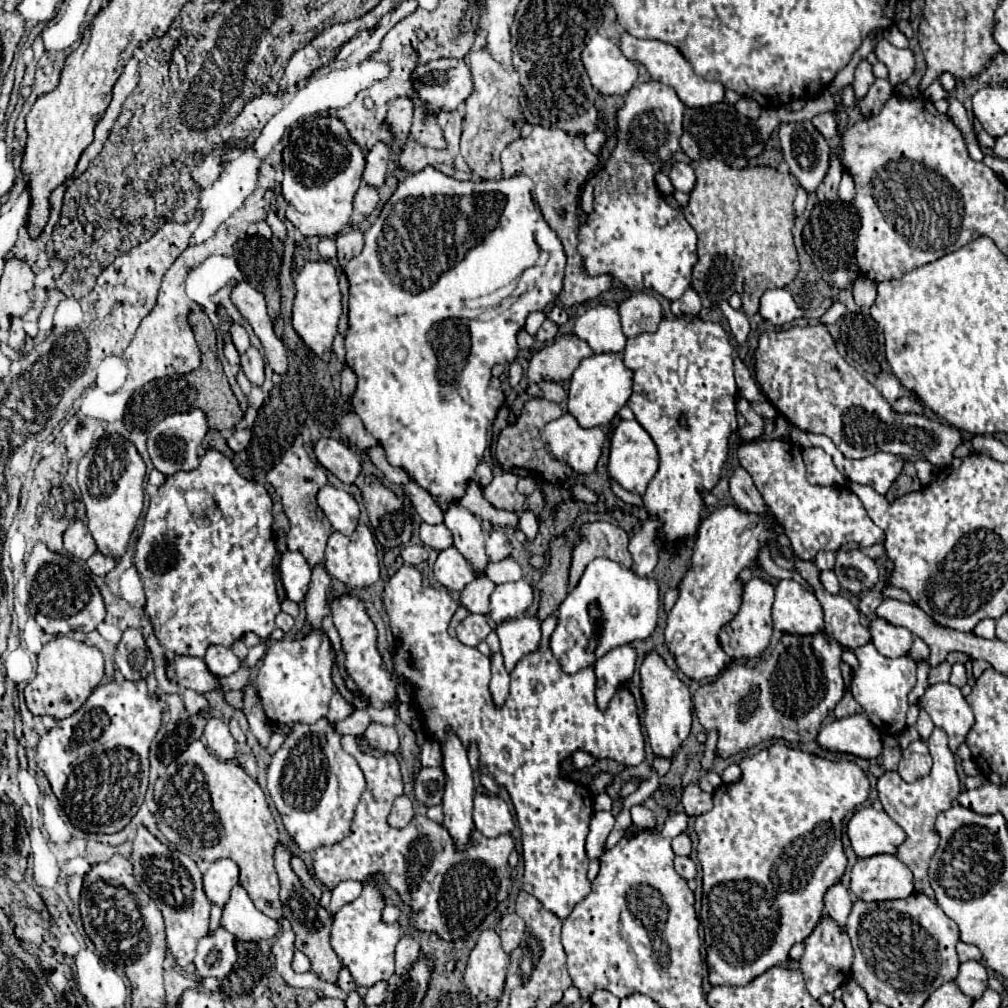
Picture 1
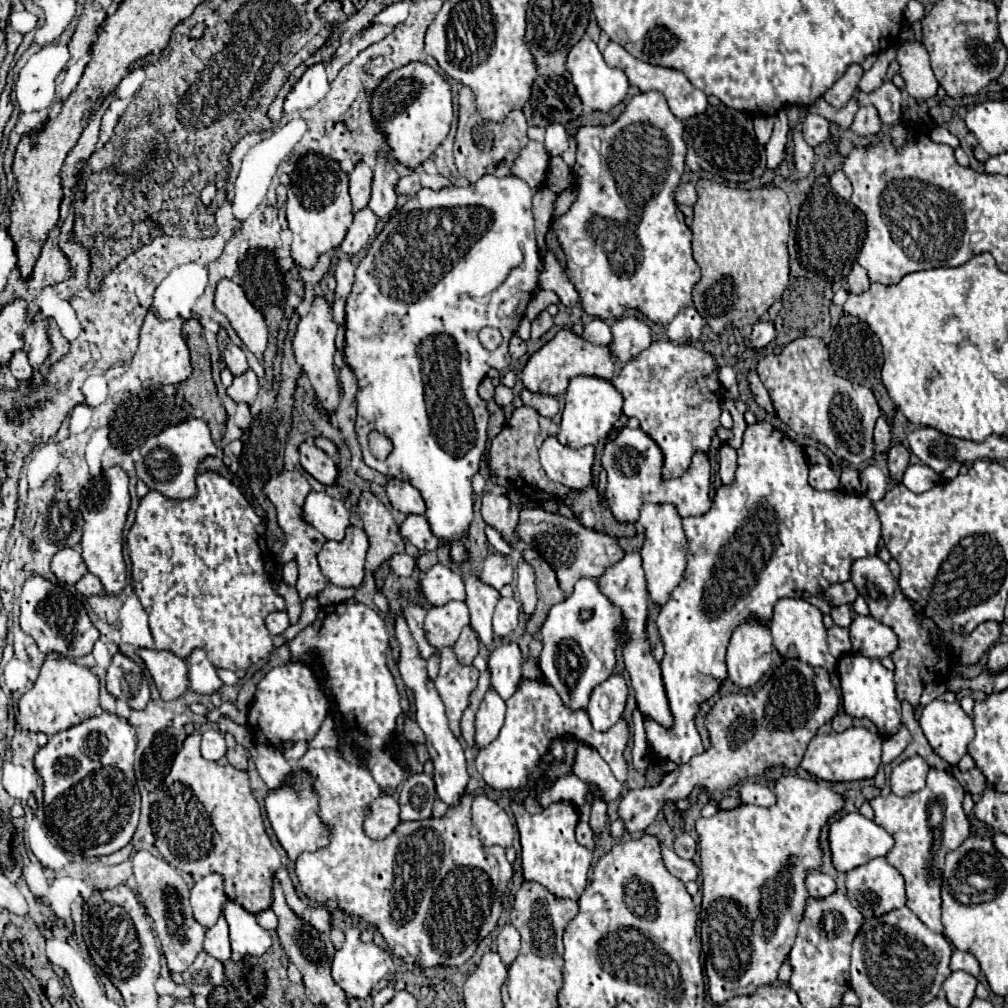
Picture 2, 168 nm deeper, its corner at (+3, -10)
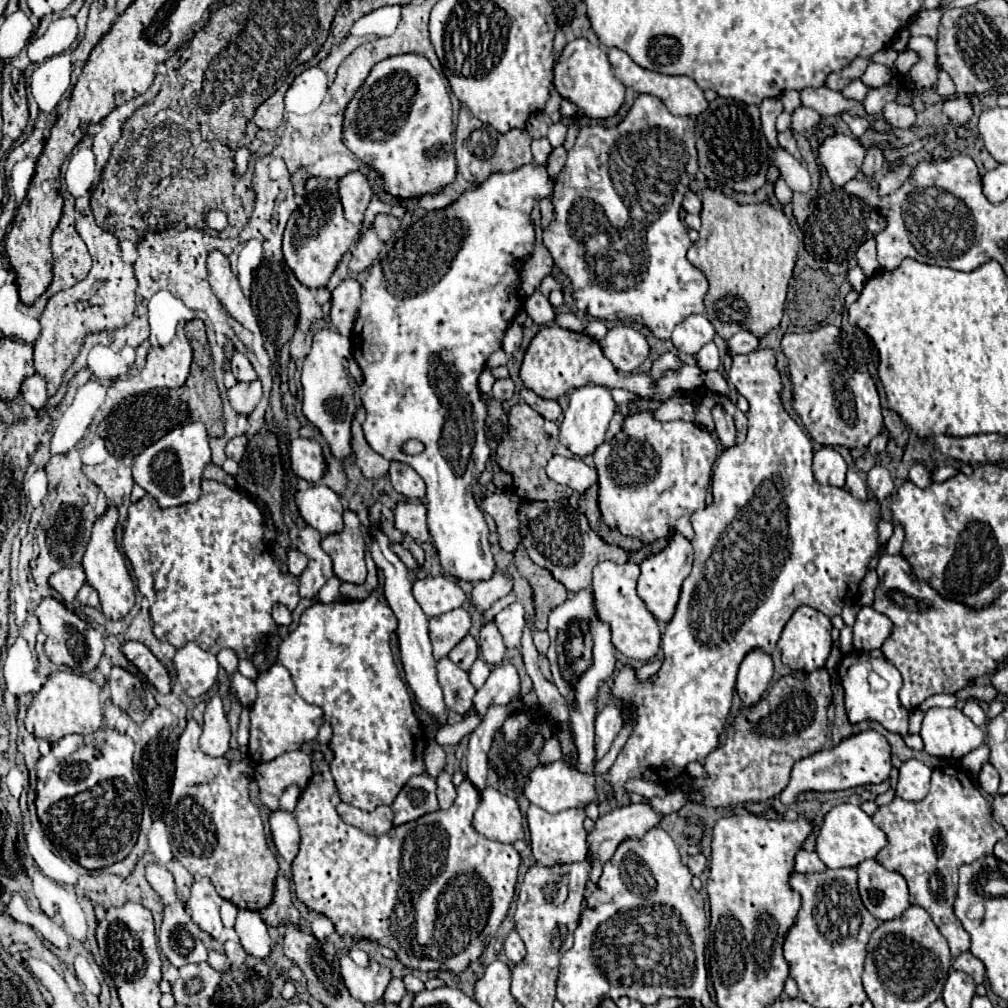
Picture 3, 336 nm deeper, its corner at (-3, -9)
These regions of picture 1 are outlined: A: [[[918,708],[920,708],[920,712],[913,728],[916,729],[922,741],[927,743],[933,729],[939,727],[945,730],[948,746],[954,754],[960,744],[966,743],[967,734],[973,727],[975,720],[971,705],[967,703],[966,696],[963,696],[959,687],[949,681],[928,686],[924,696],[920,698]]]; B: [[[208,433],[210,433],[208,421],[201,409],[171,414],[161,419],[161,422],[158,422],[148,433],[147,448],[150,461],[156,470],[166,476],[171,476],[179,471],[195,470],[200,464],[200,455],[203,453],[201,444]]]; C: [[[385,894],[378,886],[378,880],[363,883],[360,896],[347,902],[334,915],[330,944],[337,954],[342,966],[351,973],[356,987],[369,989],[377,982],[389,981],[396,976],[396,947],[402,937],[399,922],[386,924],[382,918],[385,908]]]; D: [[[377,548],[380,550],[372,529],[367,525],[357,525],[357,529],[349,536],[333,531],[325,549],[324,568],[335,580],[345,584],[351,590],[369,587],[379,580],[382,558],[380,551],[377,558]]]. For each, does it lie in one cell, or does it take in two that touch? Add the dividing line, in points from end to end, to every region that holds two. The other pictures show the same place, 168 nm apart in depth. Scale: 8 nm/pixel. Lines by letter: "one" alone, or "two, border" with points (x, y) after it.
A: two, border (919, 703), (928, 715), (936, 726)
B: one
C: one
D: one

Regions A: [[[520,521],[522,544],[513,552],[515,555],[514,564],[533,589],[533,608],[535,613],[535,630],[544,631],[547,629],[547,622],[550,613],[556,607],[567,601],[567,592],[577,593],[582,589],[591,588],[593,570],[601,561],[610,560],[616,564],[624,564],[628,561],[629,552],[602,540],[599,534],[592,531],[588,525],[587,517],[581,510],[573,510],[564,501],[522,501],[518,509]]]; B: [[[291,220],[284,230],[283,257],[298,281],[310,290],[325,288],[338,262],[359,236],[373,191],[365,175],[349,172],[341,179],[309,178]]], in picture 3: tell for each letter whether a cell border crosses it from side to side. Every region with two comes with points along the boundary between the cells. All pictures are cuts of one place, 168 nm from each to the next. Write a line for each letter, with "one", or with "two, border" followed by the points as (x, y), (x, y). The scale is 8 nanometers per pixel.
A: two, border (522, 543), (527, 554), (537, 564), (543, 566), (567, 591)
B: two, border (339, 179), (338, 191), (343, 214), (360, 227)

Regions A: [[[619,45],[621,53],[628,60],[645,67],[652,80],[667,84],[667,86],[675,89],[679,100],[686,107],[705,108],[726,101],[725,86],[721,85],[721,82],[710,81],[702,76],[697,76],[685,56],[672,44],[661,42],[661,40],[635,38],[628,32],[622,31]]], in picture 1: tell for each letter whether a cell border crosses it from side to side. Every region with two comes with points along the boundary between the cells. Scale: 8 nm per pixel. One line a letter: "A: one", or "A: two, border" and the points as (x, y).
A: one

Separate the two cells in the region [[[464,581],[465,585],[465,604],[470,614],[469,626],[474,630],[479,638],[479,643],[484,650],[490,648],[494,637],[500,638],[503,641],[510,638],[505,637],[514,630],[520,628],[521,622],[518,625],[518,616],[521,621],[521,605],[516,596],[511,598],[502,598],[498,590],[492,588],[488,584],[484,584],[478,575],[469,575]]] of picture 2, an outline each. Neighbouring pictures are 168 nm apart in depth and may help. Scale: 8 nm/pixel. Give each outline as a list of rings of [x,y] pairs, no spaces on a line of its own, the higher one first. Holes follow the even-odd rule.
[[[471,574],[463,581],[465,604],[470,614],[469,626],[477,634],[480,646],[487,650],[494,639],[493,614],[501,595],[495,588],[484,584],[478,575]]]
[[[516,596],[511,598],[500,598],[495,606],[493,614],[493,635],[500,638],[503,641],[510,638],[505,637],[514,630],[520,628],[521,622],[518,625],[518,616],[521,621],[521,605],[519,599]]]

